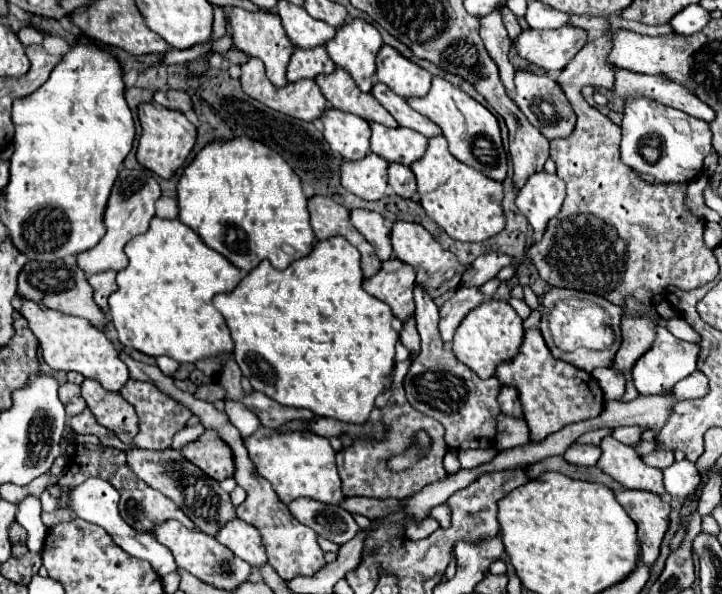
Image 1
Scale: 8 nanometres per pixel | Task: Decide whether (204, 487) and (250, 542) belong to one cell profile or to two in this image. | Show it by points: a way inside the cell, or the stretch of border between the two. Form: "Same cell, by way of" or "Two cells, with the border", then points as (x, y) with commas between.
Two cells, with the border (215, 536), (221, 530), (221, 527), (224, 527), (228, 522), (231, 522), (234, 518), (237, 517)

